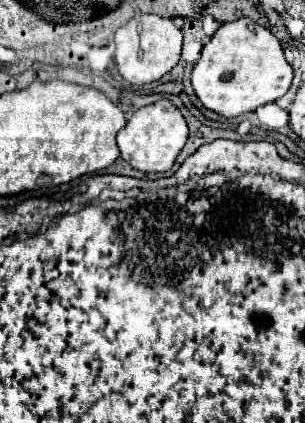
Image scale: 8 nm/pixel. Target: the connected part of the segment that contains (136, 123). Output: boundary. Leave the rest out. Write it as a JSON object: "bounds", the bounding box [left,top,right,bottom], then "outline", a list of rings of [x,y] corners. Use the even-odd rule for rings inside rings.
{"bounds":[116,99,188,173],"outline":[[[160,99],[152,105],[138,109],[134,117],[128,121],[128,125],[118,133],[116,141],[120,147],[122,159],[128,161],[134,169],[144,173],[164,173],[172,169],[186,139],[188,139],[188,125],[180,109],[172,101]]]}

